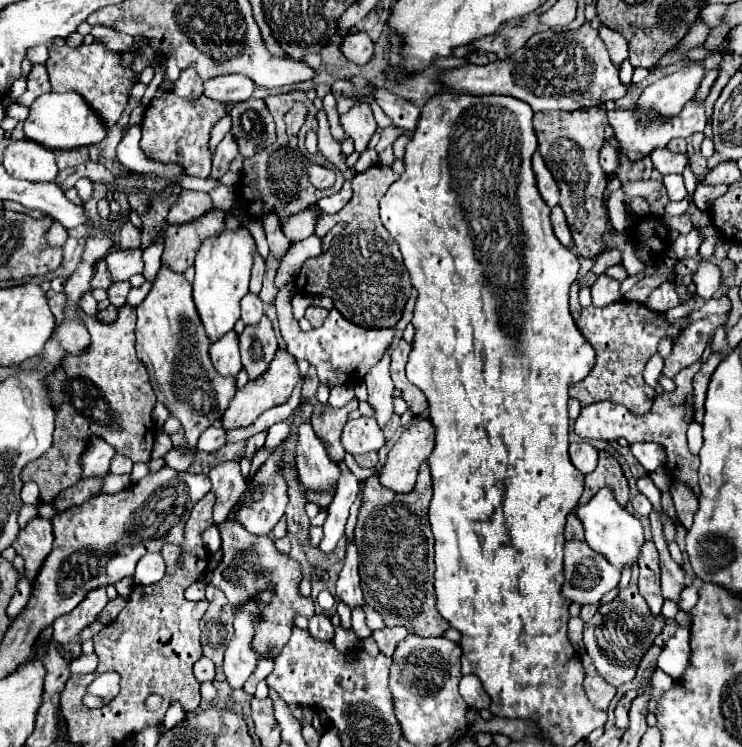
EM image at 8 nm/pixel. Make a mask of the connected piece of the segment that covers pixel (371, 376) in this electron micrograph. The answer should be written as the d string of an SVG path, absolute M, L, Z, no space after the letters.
M391 349L385 351L383 359L363 377L363 383L369 391L369 405L375 407L375 419L381 427L391 419L393 415L393 379L391 379Z

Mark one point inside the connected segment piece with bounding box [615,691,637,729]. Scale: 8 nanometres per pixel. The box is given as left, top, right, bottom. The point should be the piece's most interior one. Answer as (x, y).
(622, 707)

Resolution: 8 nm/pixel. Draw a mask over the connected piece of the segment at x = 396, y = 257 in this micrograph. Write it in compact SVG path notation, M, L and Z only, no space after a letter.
M373 165L367 171L357 173L353 177L351 201L333 215L317 215L315 235L319 239L327 233L321 231L321 225L333 227L343 223L343 231L333 237L331 247L325 253L307 259L299 271L299 283L295 279L295 285L299 285L303 293L331 297L335 301L335 309L361 327L393 327L401 319L403 305L411 293L411 281L399 247L379 219L379 199L397 179L399 175L385 165Z

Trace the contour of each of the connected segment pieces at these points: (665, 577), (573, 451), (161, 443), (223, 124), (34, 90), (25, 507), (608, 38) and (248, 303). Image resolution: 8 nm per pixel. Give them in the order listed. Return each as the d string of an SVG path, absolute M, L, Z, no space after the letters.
M653 511L649 515L651 519L651 527L653 527L653 541L659 549L659 559L661 559L661 589L663 589L663 599L679 603L681 599L681 591L685 589L685 571L671 559L667 543L663 539L661 533L661 519L659 515Z
M581 441L581 443L571 443L569 445L569 457L571 457L571 463L583 473L591 473L595 467L597 467L597 449L593 445L589 445L587 441Z
M158 432L154 439L151 458L159 459L164 457L166 453L172 449L172 447L173 445L170 436L164 432Z
M230 116L221 119L221 121L213 127L213 131L211 131L211 139L209 139L209 151L213 151L213 149L219 145L219 141L225 137L225 133L227 133L229 129L231 129Z
M33 65L31 73L27 75L27 91L19 97L19 103L21 105L31 105L37 97L41 97L49 91L51 91L51 85L49 85L45 65Z
M23 504L18 513L19 527L23 529L23 527L27 525L28 521L36 516L38 516L37 506L31 504Z
M605 25L599 27L599 37L603 39L603 43L605 43L605 47L607 47L609 55L611 55L611 61L615 65L621 65L627 59L627 43L625 43L625 39L617 31L613 31L613 29L605 27Z
M247 293L243 299L241 299L241 319L247 323L259 323L263 315L263 303L259 299L259 295L255 293Z

